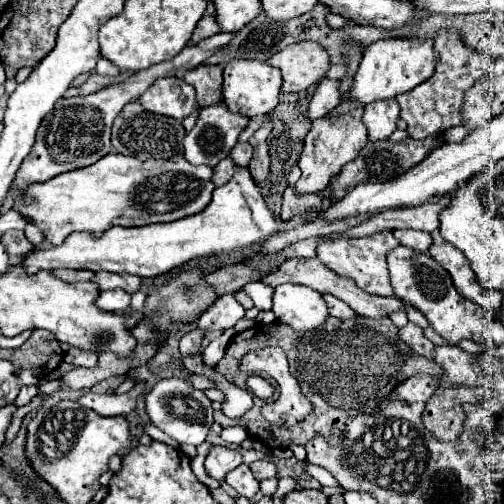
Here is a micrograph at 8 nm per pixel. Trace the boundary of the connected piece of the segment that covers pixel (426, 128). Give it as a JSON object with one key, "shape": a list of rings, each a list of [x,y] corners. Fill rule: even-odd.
{"shape":[[[440,32],[434,40],[436,50],[436,70],[430,80],[416,86],[408,94],[400,94],[400,118],[408,124],[410,138],[426,138],[432,134],[442,134],[448,128],[462,124],[462,106],[465,92],[484,76],[492,72],[492,58],[488,54],[478,54],[464,46],[458,34]]]}

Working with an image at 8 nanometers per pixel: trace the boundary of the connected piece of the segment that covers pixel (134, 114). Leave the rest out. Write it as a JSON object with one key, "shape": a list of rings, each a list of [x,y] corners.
{"shape":[[[134,100],[128,102],[122,112],[116,116],[114,126],[112,126],[112,146],[116,152],[126,154],[126,156],[136,156],[140,160],[148,158],[172,158],[176,154],[184,152],[184,126],[176,118],[168,118],[162,114],[152,114],[144,110],[144,106]]]}

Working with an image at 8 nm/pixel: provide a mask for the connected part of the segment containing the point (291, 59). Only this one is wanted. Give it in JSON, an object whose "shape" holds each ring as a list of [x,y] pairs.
{"shape":[[[298,42],[276,52],[268,64],[282,70],[284,92],[302,92],[326,76],[330,56],[318,42]]]}

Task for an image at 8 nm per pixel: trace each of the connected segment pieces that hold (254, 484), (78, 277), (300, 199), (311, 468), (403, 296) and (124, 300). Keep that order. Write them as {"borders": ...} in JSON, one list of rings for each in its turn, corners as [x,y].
{"borders":[[[[240,464],[238,468],[234,468],[224,480],[226,480],[240,496],[244,496],[244,498],[248,498],[248,500],[252,500],[252,498],[258,494],[258,490],[260,490],[258,480],[254,478],[250,466],[246,466],[246,464]]],[[[54,270],[54,276],[58,276],[64,282],[82,282],[92,280],[96,274],[90,270]]],[[[292,186],[284,190],[284,200],[282,200],[282,214],[284,220],[300,214],[300,210],[310,210],[310,208],[320,208],[322,200],[318,194],[296,194]]],[[[305,461],[305,467],[307,472],[317,479],[321,486],[338,486],[336,479],[324,468],[310,464],[308,461]]],[[[400,244],[388,254],[388,270],[390,270],[394,296],[418,308],[428,318],[430,326],[440,336],[444,336],[450,344],[458,344],[462,338],[468,338],[474,342],[484,340],[486,326],[494,316],[488,310],[484,310],[480,304],[474,304],[472,300],[462,298],[456,292],[450,274],[428,252],[416,254],[416,250]]],[[[110,290],[100,292],[96,298],[96,306],[106,312],[122,312],[130,304],[130,294],[124,290]]]]}

